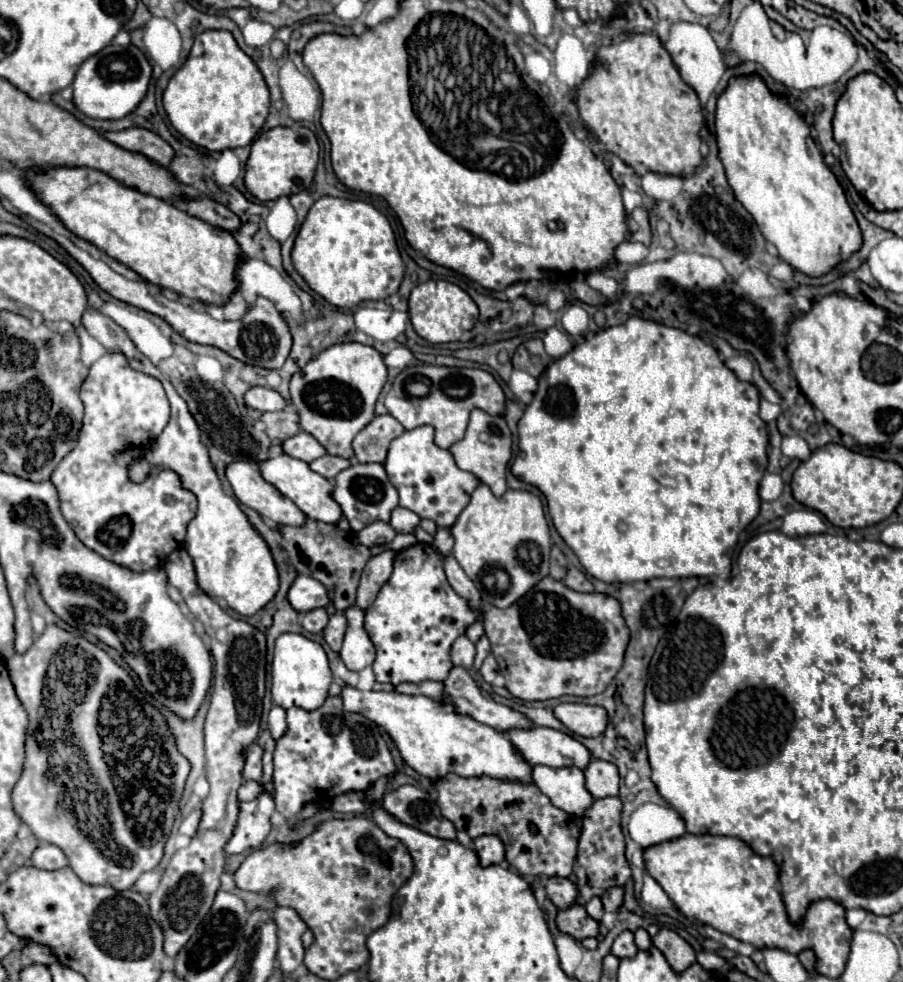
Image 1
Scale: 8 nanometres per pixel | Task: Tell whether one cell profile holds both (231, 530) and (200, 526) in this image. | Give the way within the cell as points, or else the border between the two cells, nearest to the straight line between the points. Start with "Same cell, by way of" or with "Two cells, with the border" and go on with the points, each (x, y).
Same cell, by way of (204, 523)

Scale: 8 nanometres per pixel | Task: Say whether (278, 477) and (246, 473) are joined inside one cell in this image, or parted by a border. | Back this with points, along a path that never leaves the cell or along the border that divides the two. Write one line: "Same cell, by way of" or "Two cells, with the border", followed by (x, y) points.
Two cells, with the border (256, 464), (262, 478), (272, 484), (274, 488), (277, 488), (286, 498), (292, 500), (304, 512), (307, 518)

